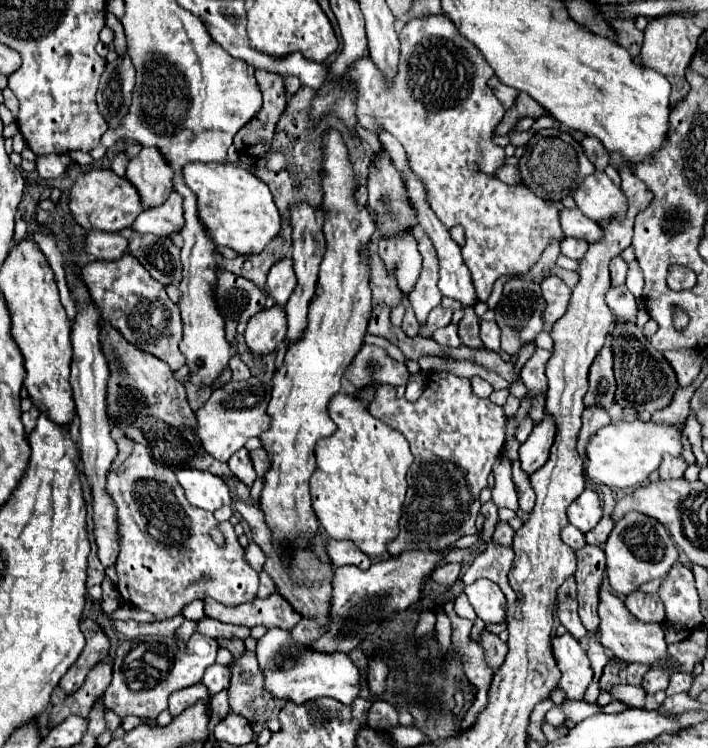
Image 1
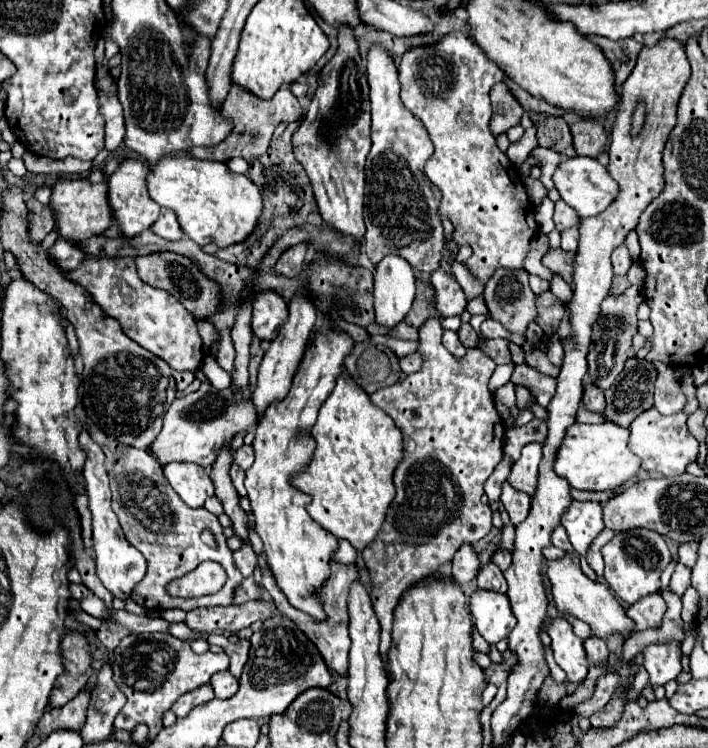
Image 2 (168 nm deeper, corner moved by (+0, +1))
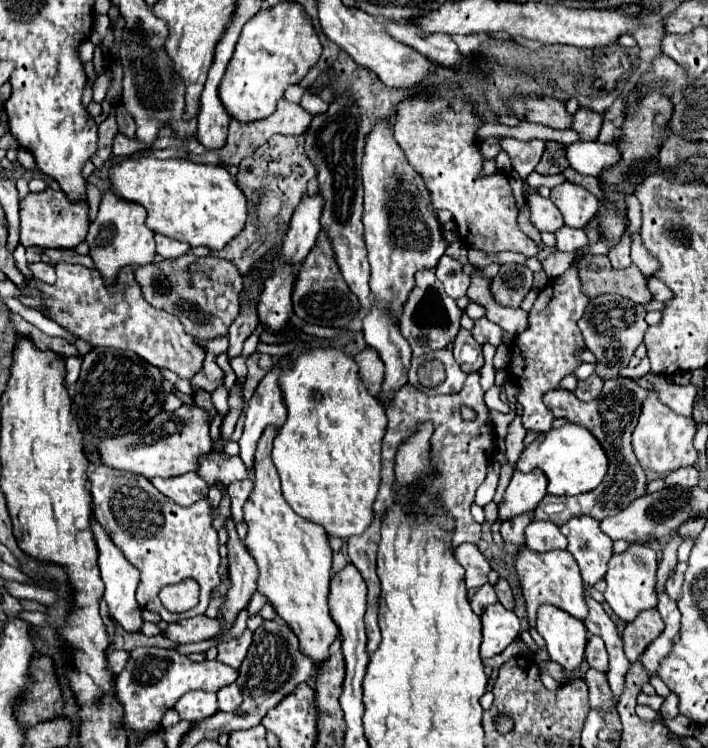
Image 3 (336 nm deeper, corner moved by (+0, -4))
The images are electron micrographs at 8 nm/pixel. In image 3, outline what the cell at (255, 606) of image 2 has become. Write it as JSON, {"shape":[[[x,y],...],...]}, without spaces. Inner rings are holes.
{"shape":[[[198,615],[192,619],[182,619],[178,623],[170,623],[164,635],[174,643],[196,643],[214,637],[220,631],[218,619],[208,619],[206,615]]]}

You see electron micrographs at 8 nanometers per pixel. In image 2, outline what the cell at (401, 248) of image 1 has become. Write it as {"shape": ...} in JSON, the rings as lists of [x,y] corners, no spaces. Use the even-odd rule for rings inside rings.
{"shape":[[[398,256],[378,262],[374,274],[374,312],[376,322],[392,328],[410,312],[416,294],[416,278],[410,264]]]}

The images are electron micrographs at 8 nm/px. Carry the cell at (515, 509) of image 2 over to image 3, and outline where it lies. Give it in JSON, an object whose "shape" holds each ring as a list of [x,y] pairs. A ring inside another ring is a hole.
{"shape":[[[520,515],[520,517],[516,517],[516,519],[510,519],[510,521],[502,523],[500,535],[502,535],[502,539],[504,539],[504,545],[506,545],[506,547],[512,547],[512,549],[524,545],[524,529],[526,529],[526,525],[528,525],[530,521],[532,521],[530,515]]]}

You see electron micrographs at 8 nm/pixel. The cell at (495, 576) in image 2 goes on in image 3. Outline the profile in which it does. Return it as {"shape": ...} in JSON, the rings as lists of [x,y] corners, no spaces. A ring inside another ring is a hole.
{"shape":[[[486,583],[486,585],[482,585],[482,587],[476,591],[476,595],[472,597],[472,611],[474,611],[476,615],[482,615],[484,609],[486,609],[488,605],[496,603],[496,601],[498,601],[498,597],[496,597],[494,587]]]}

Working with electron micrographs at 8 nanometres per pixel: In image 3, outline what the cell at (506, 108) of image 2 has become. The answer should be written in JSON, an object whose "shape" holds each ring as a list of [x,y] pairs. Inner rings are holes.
{"shape":[[[498,137],[484,139],[484,141],[480,141],[478,147],[480,147],[484,159],[494,159],[494,157],[500,153],[500,139],[498,139]]]}

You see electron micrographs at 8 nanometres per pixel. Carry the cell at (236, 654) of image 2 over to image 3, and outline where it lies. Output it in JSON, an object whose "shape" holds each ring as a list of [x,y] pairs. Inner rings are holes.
{"shape":[[[248,629],[240,637],[218,643],[218,661],[238,669],[240,663],[244,661],[244,657],[246,657],[250,643],[252,643],[252,631],[248,631]]]}

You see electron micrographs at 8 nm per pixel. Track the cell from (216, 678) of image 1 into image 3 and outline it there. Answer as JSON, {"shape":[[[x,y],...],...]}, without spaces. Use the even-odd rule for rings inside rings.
{"shape":[[[236,683],[228,685],[228,687],[222,687],[218,691],[218,707],[222,711],[236,711],[242,703],[242,695],[240,695],[240,689]]]}

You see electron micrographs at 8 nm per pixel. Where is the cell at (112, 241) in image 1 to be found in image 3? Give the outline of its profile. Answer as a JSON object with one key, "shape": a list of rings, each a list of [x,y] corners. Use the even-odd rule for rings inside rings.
{"shape":[[[28,263],[28,269],[32,271],[32,275],[48,285],[54,285],[56,283],[56,271],[54,271],[54,265],[48,265],[48,263]]]}

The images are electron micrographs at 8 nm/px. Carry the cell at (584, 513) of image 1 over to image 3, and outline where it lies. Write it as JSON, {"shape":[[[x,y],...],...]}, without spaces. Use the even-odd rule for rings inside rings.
{"shape":[[[586,515],[574,517],[560,531],[568,539],[566,551],[578,563],[584,585],[596,585],[600,579],[604,579],[614,551],[612,539],[600,531],[598,521]]]}

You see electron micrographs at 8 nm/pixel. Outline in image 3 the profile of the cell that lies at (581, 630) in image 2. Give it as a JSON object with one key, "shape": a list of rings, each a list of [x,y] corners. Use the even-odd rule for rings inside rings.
{"shape":[[[594,635],[588,637],[588,645],[586,645],[586,661],[592,669],[606,673],[608,667],[608,655],[606,655],[606,647],[602,643],[602,639],[596,639]]]}

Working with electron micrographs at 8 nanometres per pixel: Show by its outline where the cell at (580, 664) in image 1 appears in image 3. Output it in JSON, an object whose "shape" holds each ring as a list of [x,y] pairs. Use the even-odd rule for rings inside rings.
{"shape":[[[542,605],[536,615],[536,631],[544,637],[550,659],[562,665],[566,673],[580,667],[588,641],[586,627],[580,619],[566,615],[566,611],[554,605]]]}

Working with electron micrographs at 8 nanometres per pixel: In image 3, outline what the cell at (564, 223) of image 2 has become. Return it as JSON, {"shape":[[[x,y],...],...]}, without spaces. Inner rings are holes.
{"shape":[[[532,193],[532,195],[528,195],[526,203],[530,207],[530,221],[538,231],[554,233],[564,225],[560,211],[556,209],[556,205],[550,199],[544,199],[542,195]]]}

